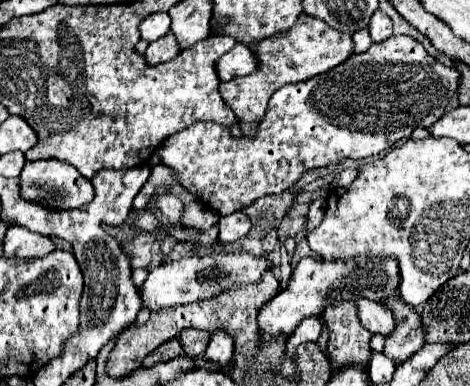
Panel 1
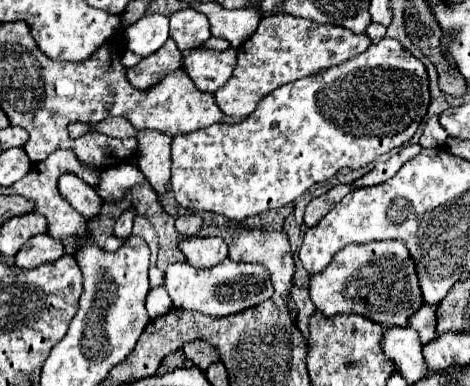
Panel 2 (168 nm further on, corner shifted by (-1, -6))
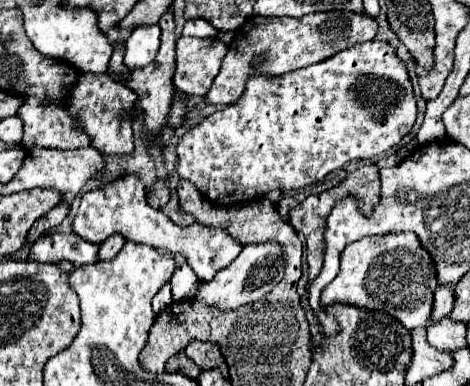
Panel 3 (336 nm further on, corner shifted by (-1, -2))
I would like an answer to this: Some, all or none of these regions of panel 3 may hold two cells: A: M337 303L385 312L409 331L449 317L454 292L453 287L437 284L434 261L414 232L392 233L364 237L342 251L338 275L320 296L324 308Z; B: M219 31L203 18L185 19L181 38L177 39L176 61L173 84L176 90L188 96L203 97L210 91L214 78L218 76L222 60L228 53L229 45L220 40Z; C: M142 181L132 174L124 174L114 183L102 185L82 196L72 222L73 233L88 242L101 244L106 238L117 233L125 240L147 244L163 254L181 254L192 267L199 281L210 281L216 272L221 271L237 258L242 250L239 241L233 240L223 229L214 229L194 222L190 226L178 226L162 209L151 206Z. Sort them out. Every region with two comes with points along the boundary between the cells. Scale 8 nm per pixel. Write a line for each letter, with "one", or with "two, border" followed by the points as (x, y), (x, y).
A: two, border (438, 286), (432, 294), (430, 322)
B: two, border (182, 36), (200, 37), (217, 37)
C: one

